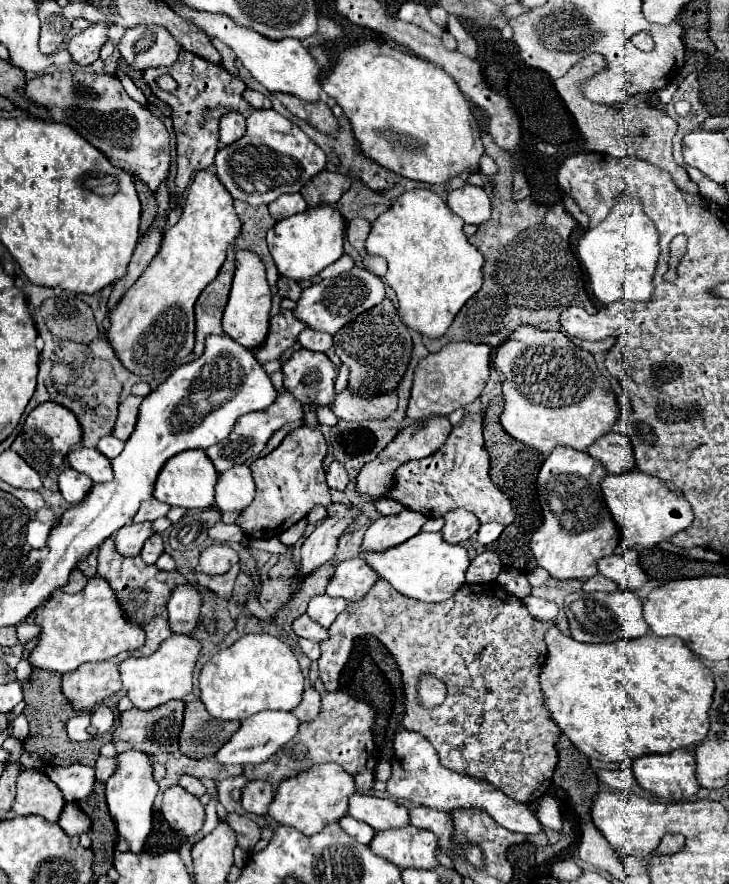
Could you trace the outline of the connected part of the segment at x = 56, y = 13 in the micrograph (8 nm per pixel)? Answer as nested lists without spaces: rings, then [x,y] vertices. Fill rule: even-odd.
[[[42,1],[38,5],[38,17],[42,23],[39,49],[44,55],[53,54],[64,45],[73,20],[65,16],[64,9],[56,1]]]

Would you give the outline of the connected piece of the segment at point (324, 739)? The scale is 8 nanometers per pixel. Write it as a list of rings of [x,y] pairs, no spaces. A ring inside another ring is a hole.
[[[320,679],[314,681],[316,691],[320,691],[322,697],[322,709],[316,715],[314,721],[308,723],[300,723],[300,729],[296,733],[296,737],[286,745],[286,749],[280,749],[280,753],[276,753],[276,757],[272,757],[270,761],[262,763],[260,767],[246,765],[244,767],[244,777],[246,779],[266,779],[272,785],[278,785],[282,779],[288,779],[316,763],[338,763],[342,765],[356,783],[356,789],[360,793],[366,793],[372,789],[372,781],[374,781],[374,767],[378,763],[378,755],[376,755],[376,745],[374,745],[374,737],[372,737],[372,725],[374,725],[374,709],[370,705],[364,705],[362,701],[356,701],[354,697],[350,697],[344,691],[336,691],[336,693],[328,693],[324,691],[324,685]],[[260,769],[260,773],[252,773]]]

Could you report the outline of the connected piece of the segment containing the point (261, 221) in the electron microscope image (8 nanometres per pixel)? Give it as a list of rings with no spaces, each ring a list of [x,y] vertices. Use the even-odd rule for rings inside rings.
[[[234,201],[234,209],[236,209],[236,215],[240,217],[240,223],[242,223],[240,235],[234,239],[234,249],[246,247],[246,249],[252,249],[254,253],[260,255],[260,259],[266,267],[266,273],[268,273],[270,289],[276,293],[278,271],[276,271],[276,265],[274,265],[274,261],[268,253],[268,247],[266,247],[266,231],[274,225],[274,221],[272,221],[266,205],[252,207],[248,203]]]

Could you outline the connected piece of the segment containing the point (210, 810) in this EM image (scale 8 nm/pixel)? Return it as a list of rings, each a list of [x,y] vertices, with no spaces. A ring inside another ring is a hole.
[[[210,795],[210,803],[206,805],[206,823],[204,823],[204,829],[202,829],[198,835],[194,835],[192,839],[188,839],[190,843],[194,843],[194,841],[200,841],[200,839],[202,839],[206,833],[214,831],[216,823],[220,821],[220,819],[218,819],[218,815],[216,815],[216,805],[218,805],[218,797],[216,797],[216,795]]]

